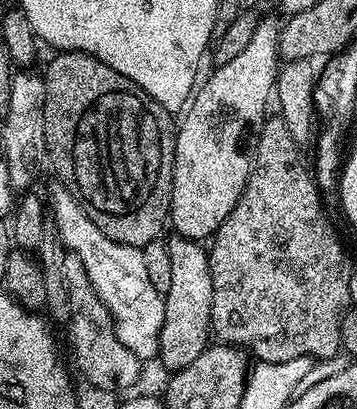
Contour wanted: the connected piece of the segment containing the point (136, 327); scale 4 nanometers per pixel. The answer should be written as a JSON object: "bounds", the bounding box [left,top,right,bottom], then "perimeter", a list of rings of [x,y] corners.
{"bounds":[47,182,165,362],"perimeter":[[[60,182],[54,183],[54,188],[50,190],[49,196],[47,195],[47,208],[51,213],[51,223],[57,227],[59,238],[65,243],[66,249],[77,256],[79,262],[83,262],[83,270],[87,270],[87,278],[91,278],[91,286],[95,286],[95,292],[99,294],[99,298],[113,316],[113,324],[117,328],[123,346],[127,346],[127,350],[131,350],[131,354],[135,354],[143,362],[156,361],[159,334],[163,330],[165,298],[163,293],[155,290],[155,286],[151,286],[151,281],[147,278],[147,265],[143,262],[141,249],[126,244],[116,244],[111,238],[107,238],[103,230],[99,230],[99,226],[95,226],[95,222],[87,218],[81,203]]]}

